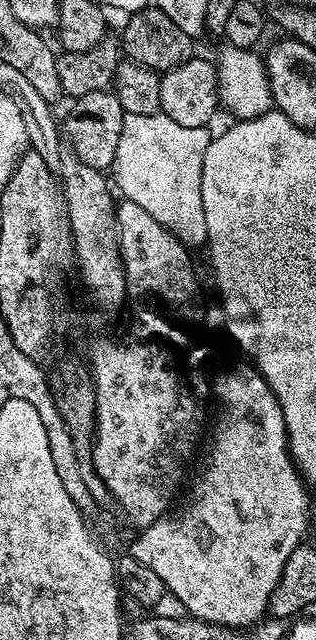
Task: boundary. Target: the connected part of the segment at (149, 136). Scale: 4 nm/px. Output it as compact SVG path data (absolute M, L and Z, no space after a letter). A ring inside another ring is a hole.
M160 111L153 115L125 114L121 137L117 141L117 154L111 163L109 174L116 191L124 199L133 201L153 214L163 228L169 228L177 239L189 250L204 247L208 238L205 226L205 210L201 197L201 166L204 165L205 150L211 144L213 134L208 127L180 126Z

